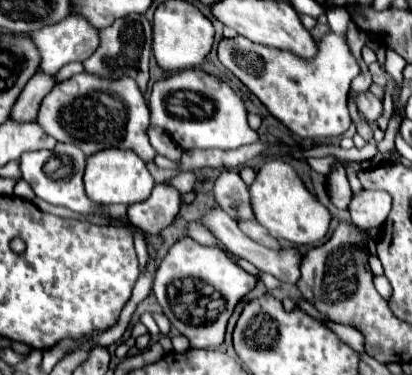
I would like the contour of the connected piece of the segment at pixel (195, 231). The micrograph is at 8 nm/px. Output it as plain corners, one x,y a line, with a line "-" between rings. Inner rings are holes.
189,222
187,230
189,230
189,236
191,236
193,240
197,240
199,244
226,249
226,247
216,238
213,238
213,236
207,232
207,228
203,228
199,222

